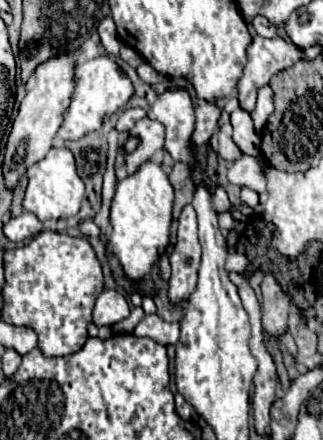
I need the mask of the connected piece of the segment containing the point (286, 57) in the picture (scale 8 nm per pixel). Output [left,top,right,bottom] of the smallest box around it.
[239,35,303,113]

